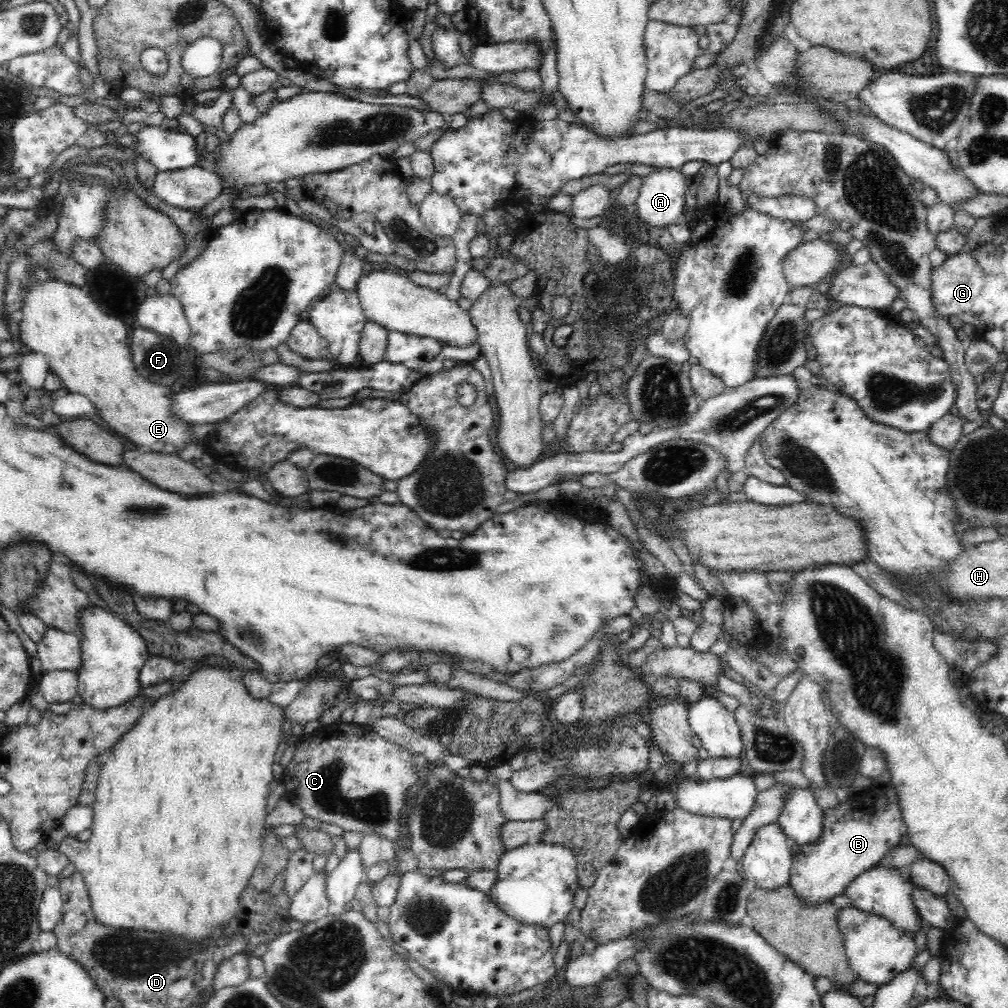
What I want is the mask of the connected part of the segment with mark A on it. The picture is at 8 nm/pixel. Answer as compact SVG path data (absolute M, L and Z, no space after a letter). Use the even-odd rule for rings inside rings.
M662 167L644 178L644 184L637 196L636 208L642 222L649 224L655 231L666 229L672 224L682 221L685 206L685 194L691 181L676 168Z

